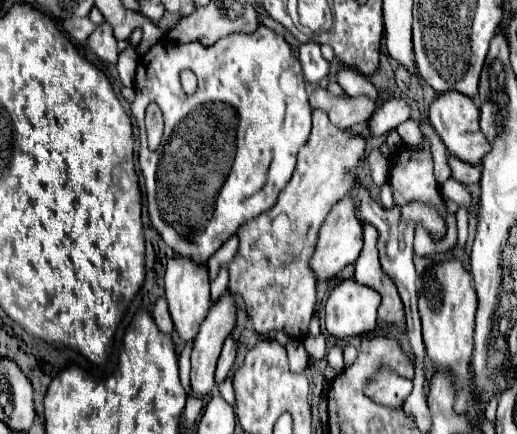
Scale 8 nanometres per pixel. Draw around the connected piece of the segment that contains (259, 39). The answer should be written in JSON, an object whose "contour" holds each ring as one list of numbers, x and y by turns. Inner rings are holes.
{"contour":[[260,25,250,35,230,35,212,47,204,47,198,41,182,45,162,41,154,45,146,57,140,57,134,89,136,99,132,103,132,115,136,119,140,141,138,163,146,181,152,225,176,255,206,263,206,259,236,235,248,219,254,219,260,211,266,211,276,203,280,191,292,177,298,151,308,143,312,111,300,63,284,37],[182,69,192,69,198,77,198,91,194,95,184,95,180,87,178,77],[150,103,158,103,164,113,164,135,156,149,148,147,144,127,144,111]]}

